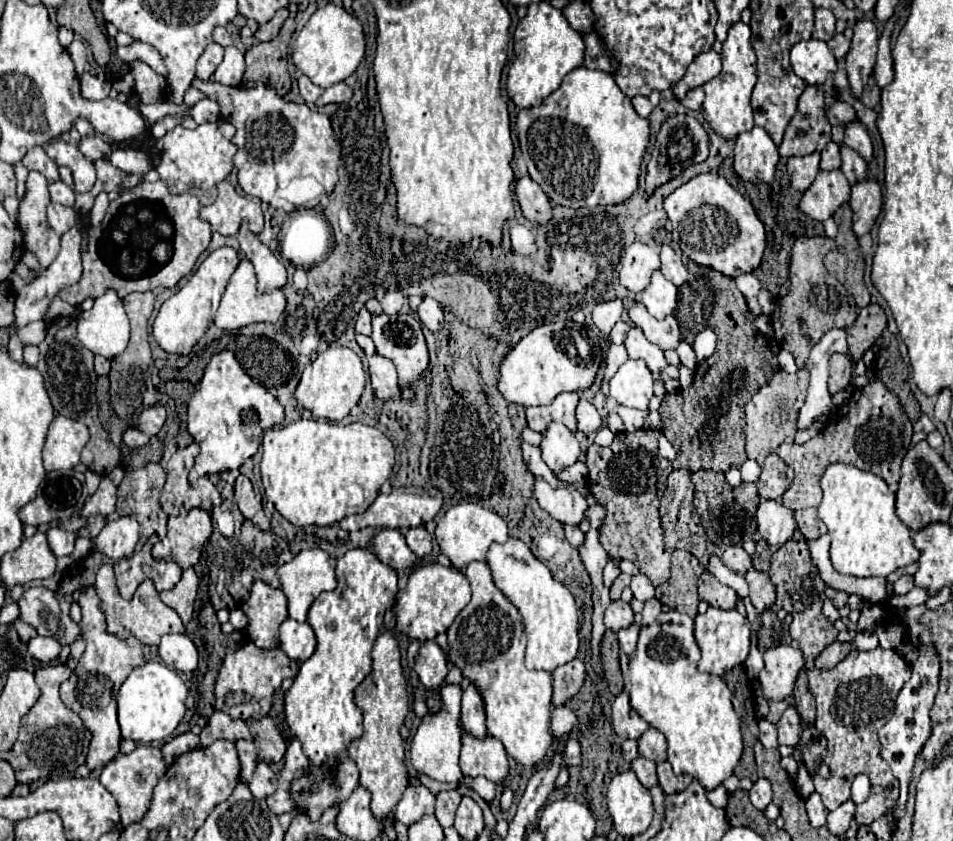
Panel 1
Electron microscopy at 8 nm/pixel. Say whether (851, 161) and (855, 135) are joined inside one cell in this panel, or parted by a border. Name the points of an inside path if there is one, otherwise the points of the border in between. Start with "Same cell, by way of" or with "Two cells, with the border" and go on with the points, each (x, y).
Two cells, with the border (845, 144), (850, 149), (854, 149), (867, 162)

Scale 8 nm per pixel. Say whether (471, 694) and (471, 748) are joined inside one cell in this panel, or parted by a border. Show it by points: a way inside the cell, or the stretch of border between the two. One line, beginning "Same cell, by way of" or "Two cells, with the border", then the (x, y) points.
Two cells, with the border (462, 727), (468, 733), (470, 733), (470, 735), (474, 735), (474, 737), (482, 738), (483, 736), (486, 736), (488, 734)

